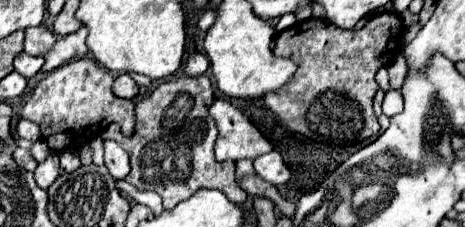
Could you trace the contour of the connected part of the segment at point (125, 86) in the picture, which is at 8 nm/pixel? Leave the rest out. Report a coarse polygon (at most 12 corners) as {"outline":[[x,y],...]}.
{"outline":[[129,74],[115,78],[113,92],[133,98],[139,92]]}

